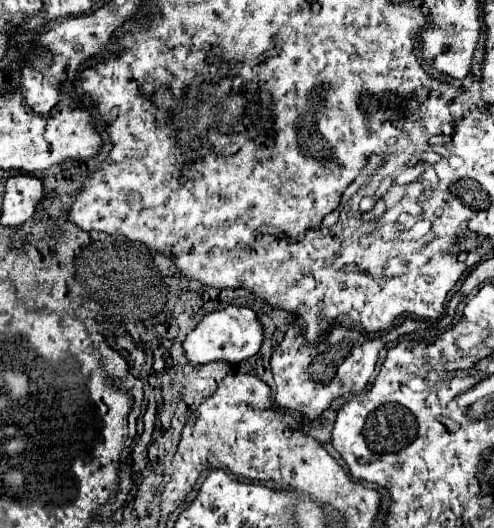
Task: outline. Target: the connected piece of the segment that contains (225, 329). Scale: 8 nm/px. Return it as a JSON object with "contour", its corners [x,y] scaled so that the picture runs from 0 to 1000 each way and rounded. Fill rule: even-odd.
{"contour":[[[466,578],[449,589],[433,589],[417,597],[393,623],[389,631],[377,634],[368,661],[377,680],[389,691],[413,691],[429,684],[457,684],[457,688],[486,688],[498,684],[502,676],[518,672],[530,650],[530,616],[518,604],[518,593],[502,581],[478,581]]]}

